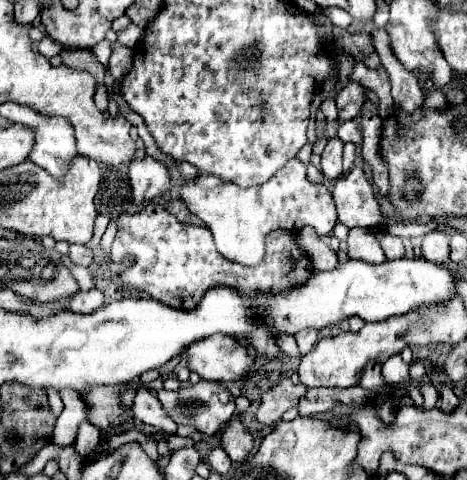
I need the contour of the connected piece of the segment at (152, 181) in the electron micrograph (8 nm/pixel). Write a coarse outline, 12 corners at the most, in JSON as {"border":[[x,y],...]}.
{"border":[[153,156],[129,164],[135,204],[171,190],[165,162]]}

